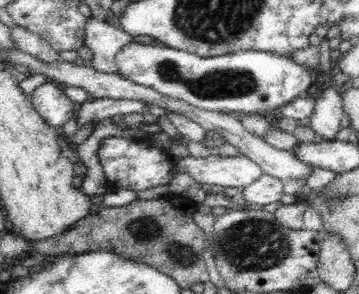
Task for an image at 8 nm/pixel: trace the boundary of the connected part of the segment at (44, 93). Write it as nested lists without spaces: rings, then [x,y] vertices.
[[[50,80],[33,91],[30,101],[41,117],[58,130],[75,115],[73,102],[56,82]]]

